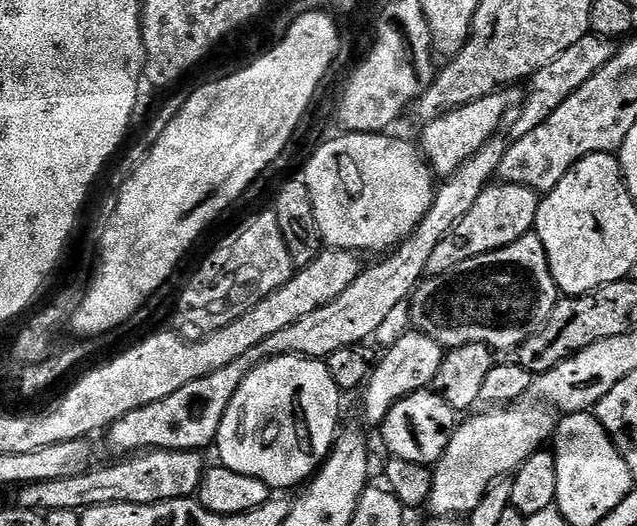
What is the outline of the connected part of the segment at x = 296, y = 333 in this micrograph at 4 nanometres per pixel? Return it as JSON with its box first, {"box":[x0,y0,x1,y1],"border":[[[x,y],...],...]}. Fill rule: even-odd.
{"box":[107,33,614,453],"border":[[[588,33],[575,45],[564,49],[550,64],[534,72],[527,83],[529,96],[525,104],[517,113],[514,112],[508,123],[501,125],[477,153],[468,158],[455,173],[442,180],[443,185],[440,184],[434,192],[431,209],[407,239],[384,257],[378,258],[381,259],[378,263],[370,267],[368,264],[359,273],[359,277],[347,285],[347,290],[339,293],[335,301],[323,305],[323,309],[315,309],[315,313],[307,313],[307,317],[295,321],[295,325],[287,325],[287,329],[279,329],[279,333],[267,337],[267,341],[259,341],[255,349],[247,349],[247,353],[243,353],[243,357],[237,361],[231,361],[231,365],[223,365],[223,369],[215,369],[207,373],[207,377],[199,377],[199,381],[183,385],[183,389],[171,393],[171,397],[143,405],[127,413],[123,419],[118,419],[107,431],[110,445],[117,451],[125,451],[121,453],[141,453],[146,449],[204,452],[205,447],[212,448],[217,442],[219,425],[223,425],[223,413],[227,413],[231,397],[235,397],[241,382],[265,360],[277,359],[281,355],[301,355],[305,359],[325,361],[338,349],[372,340],[379,325],[383,325],[383,321],[387,321],[388,315],[395,310],[395,305],[406,302],[426,278],[427,263],[436,245],[471,211],[471,206],[479,199],[479,193],[497,175],[507,149],[531,133],[531,129],[543,125],[543,121],[547,121],[547,117],[551,117],[551,113],[555,113],[555,109],[559,109],[559,105],[563,105],[563,101],[567,101],[575,89],[591,81],[591,77],[599,73],[607,61],[611,61],[614,50],[614,40]]]}

